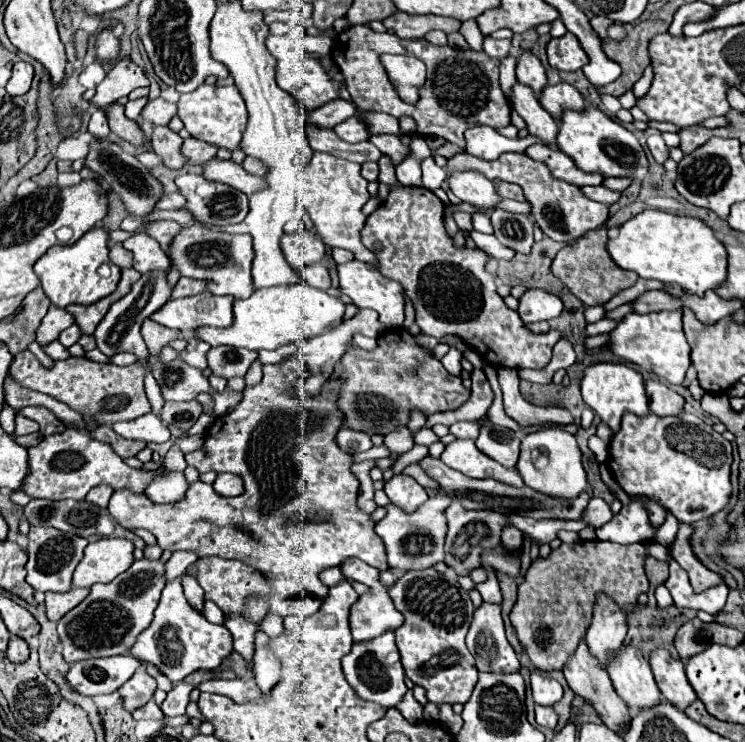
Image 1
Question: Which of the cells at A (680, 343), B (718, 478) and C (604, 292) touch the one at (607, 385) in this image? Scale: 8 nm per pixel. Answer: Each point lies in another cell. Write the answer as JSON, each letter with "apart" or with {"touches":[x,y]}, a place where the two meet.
{"A":{"touches":[633,366]},"B":{"touches":[634,414]},"C":"apart"}

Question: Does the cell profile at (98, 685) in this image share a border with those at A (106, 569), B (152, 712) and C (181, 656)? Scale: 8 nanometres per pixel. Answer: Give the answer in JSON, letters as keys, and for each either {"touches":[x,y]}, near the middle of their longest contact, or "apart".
{"A":"apart","B":"apart","C":{"touches":[137,658]}}

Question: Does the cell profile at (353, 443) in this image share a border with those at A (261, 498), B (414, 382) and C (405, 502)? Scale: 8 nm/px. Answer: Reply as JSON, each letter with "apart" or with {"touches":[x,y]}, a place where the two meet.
{"A":{"touches":[344,451]},"B":{"touches":[359,430]},"C":"apart"}

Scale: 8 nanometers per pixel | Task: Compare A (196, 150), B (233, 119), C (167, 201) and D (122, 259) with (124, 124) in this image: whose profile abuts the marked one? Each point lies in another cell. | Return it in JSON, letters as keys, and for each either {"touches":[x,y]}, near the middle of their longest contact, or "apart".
{"A":"apart","B":"apart","C":"apart","D":"apart"}

